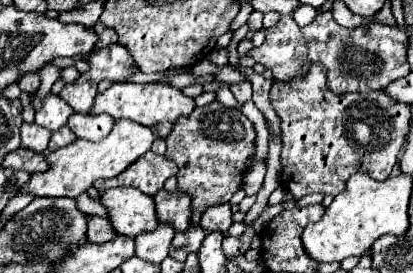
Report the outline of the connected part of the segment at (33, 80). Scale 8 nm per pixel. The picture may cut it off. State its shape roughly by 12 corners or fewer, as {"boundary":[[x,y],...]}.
{"boundary":[[38,73],[22,77],[18,87],[36,93],[40,87]]}

